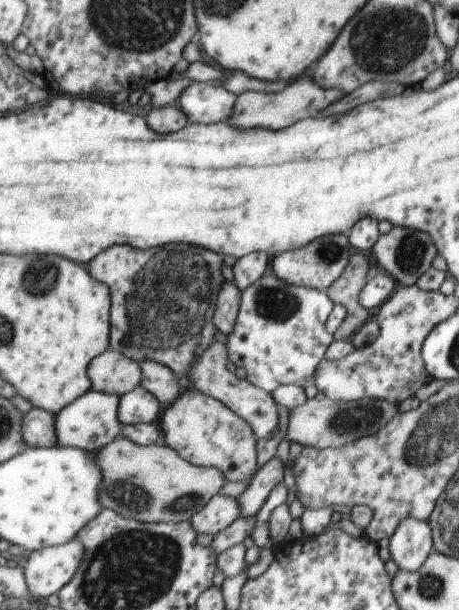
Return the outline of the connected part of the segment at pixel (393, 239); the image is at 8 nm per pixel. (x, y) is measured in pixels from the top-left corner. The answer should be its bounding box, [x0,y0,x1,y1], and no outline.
[370,226,439,286]

